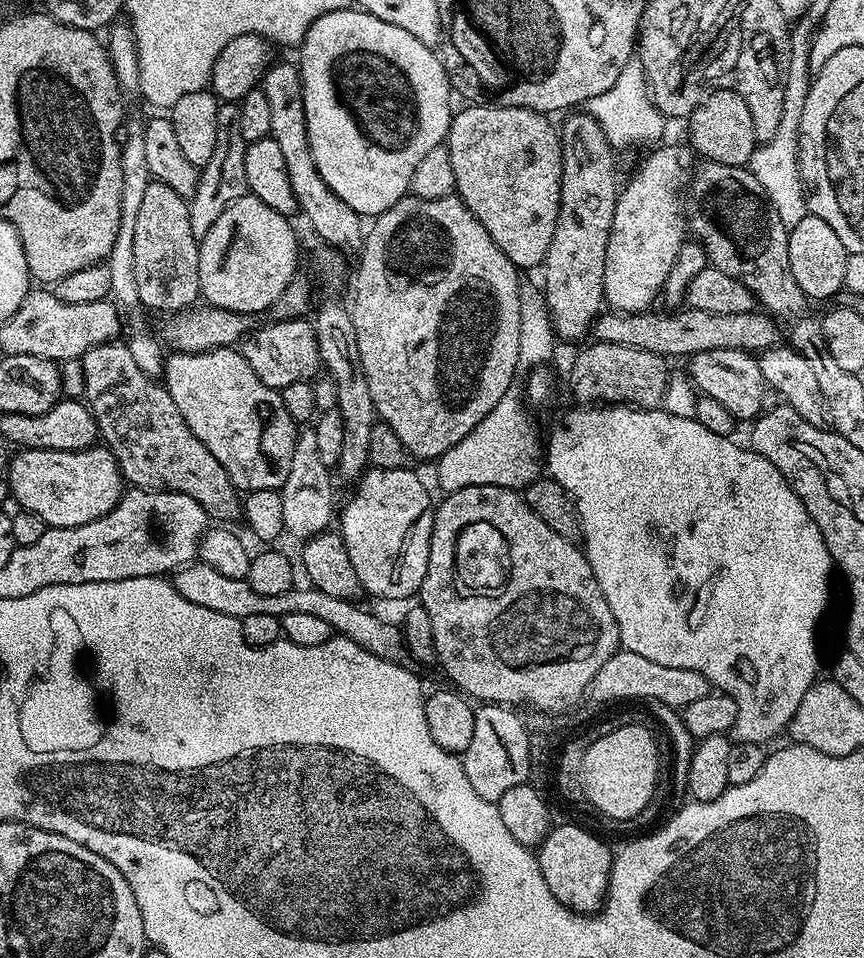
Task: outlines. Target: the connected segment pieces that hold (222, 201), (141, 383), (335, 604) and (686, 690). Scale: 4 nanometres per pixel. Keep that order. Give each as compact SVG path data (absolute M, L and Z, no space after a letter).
M236 102L221 103L218 110L218 142L214 144L214 155L206 166L200 169L200 182L198 190L190 197L188 209L190 210L190 228L194 230L196 237L206 234L218 218L238 198L242 198L248 192L246 182L246 150L248 141L242 138L242 118L240 117L240 105Z
M113 342L99 344L91 348L82 358L84 368L84 395L92 417L96 420L98 436L109 450L120 467L120 475L129 485L156 490L163 486L169 492L181 492L194 502L204 507L205 512L216 516L232 516L238 512L238 495L232 479L226 474L222 462L206 450L206 446L186 426L182 414L178 414L178 406L174 406L174 398L170 398L168 389L159 379L147 376L134 362L127 343Z
M203 562L185 564L174 576L174 587L182 598L194 602L194 606L202 606L214 610L218 614L226 614L235 620L245 620L250 614L270 614L283 618L286 614L314 614L314 618L321 625L329 624L339 635L383 660L403 661L406 656L404 647L404 634L399 627L396 628L388 620L359 608L359 603L350 600L339 600L331 594L322 594L322 590L311 586L293 586L286 590L286 594L270 594L260 596L250 587L247 580L226 578L226 574L218 574L216 568Z
M617 650L608 659L606 666L598 670L590 685L590 696L596 700L648 699L677 710L690 706L690 702L698 702L698 698L706 698L709 691L707 678L698 674L698 670L658 666L658 662L650 662L650 658L642 658L642 654L634 654L627 650Z

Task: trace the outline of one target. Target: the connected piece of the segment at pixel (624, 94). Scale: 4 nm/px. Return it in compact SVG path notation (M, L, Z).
M639 59L628 60L622 74L618 74L618 82L614 82L614 86L610 86L610 90L606 90L601 96L587 100L582 108L587 115L596 119L598 126L602 126L613 149L628 148L631 144L651 145L653 142L665 139L663 136L666 117L660 113L658 106L652 100L648 78Z

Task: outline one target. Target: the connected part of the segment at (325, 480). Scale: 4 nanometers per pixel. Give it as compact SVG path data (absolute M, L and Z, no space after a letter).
M301 431L297 435L294 458L290 458L290 474L284 487L279 489L279 494L282 498L284 527L289 533L293 532L297 536L297 541L303 542L309 536L316 536L331 525L328 524L331 520L333 523L337 508L336 496L332 493L332 476L320 457L320 440L314 433Z

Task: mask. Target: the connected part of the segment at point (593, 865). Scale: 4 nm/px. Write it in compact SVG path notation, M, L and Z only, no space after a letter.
M558 823L538 846L542 878L550 886L550 894L581 914L596 914L608 898L608 878L612 874L613 849L608 849L598 837L576 824Z

